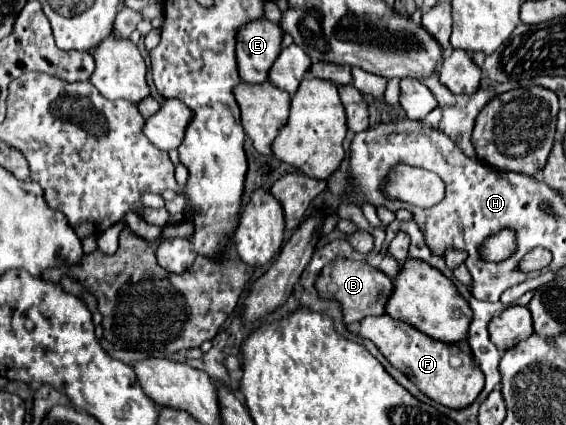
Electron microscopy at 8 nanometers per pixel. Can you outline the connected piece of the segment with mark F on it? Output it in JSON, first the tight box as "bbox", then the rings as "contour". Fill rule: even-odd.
{"bbox":[360,315,484,409],"contour":[[[390,315],[364,317],[360,325],[360,337],[370,339],[394,367],[408,375],[408,379],[436,403],[442,403],[452,409],[462,409],[472,403],[484,389],[484,373],[480,371],[476,361],[458,347],[430,339],[426,333],[418,331],[410,323],[392,319]],[[454,357],[462,359],[460,367],[456,365]]]}

